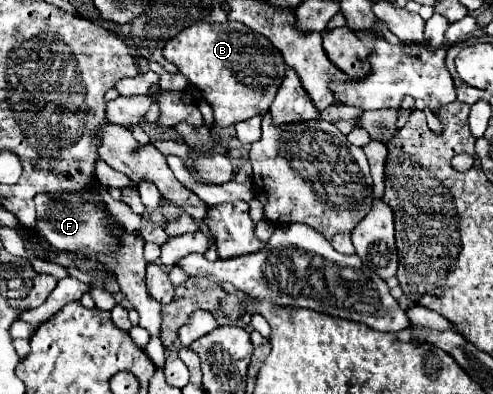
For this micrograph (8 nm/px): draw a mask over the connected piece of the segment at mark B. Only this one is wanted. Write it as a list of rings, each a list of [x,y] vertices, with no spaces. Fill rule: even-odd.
[[[201,22],[189,26],[165,44],[163,56],[201,90],[215,112],[215,124],[221,128],[265,114],[285,76],[281,52],[265,36],[249,30],[241,22],[225,22],[221,26]]]

